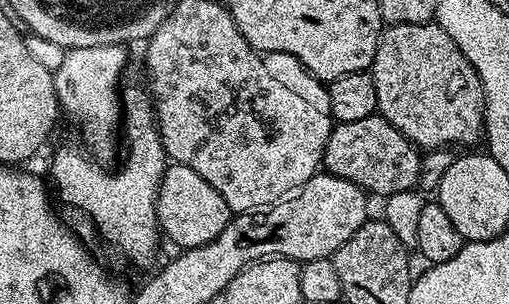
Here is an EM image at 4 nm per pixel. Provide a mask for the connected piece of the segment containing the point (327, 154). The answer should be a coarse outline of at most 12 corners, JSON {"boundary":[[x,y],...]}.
{"boundary":[[381,115],[331,128],[321,168],[385,199],[422,153]]}

